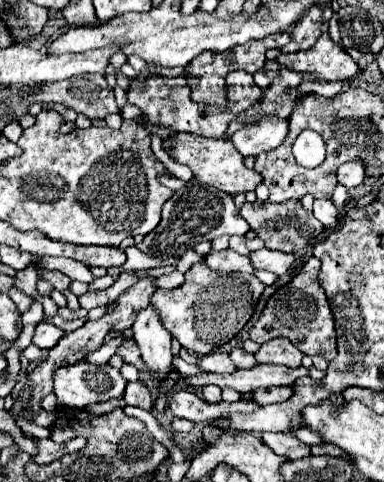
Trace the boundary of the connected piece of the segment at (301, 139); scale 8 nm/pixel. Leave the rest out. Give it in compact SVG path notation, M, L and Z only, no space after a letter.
M306 129L296 137L292 151L302 167L315 168L325 159L326 144L319 133Z

